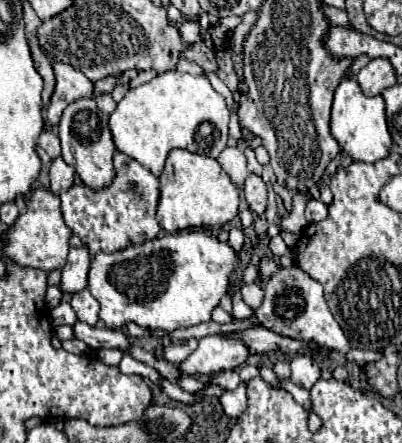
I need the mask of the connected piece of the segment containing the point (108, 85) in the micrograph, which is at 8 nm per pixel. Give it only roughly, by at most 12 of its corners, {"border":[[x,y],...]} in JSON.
{"border":[[108,76],[94,84],[94,96],[110,94],[118,76]]}

